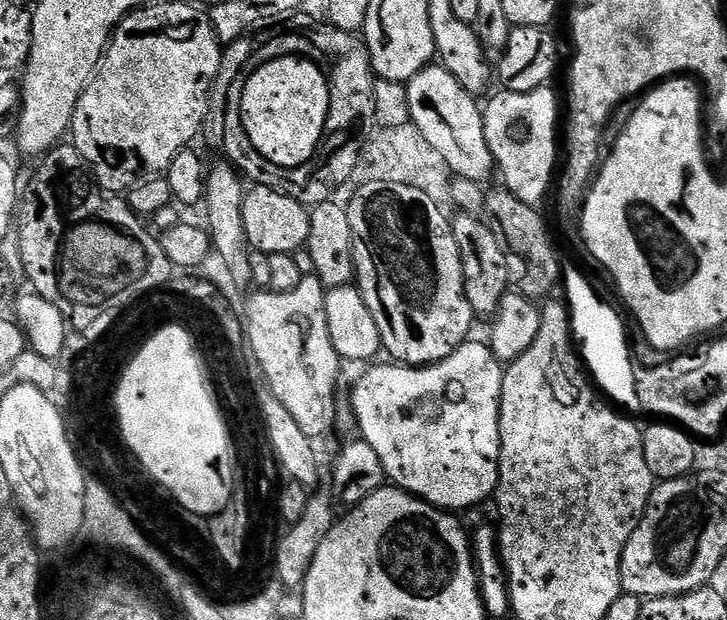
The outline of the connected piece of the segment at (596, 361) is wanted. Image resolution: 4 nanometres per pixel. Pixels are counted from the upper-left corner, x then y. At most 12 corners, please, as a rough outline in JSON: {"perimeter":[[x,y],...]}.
{"perimeter":[[580,276],[565,277],[573,339],[593,381],[638,410],[624,324]]}

